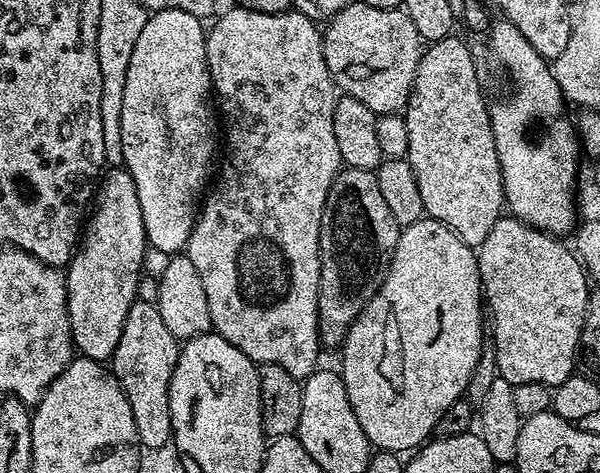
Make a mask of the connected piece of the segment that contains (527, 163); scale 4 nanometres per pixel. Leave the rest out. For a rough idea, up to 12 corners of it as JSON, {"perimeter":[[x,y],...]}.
{"perimeter":[[515,25],[487,38],[507,211],[565,237],[583,159],[552,66]]}

